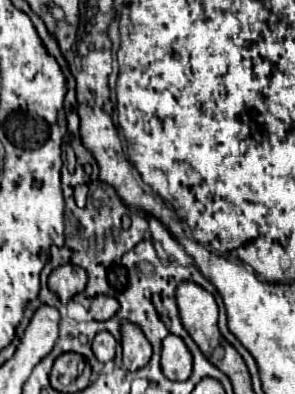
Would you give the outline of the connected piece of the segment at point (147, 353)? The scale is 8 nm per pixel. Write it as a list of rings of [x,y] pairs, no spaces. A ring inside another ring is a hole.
[[[126,323],[122,325],[122,363],[128,371],[138,371],[148,365],[152,357],[152,345],[140,331],[140,327]]]

